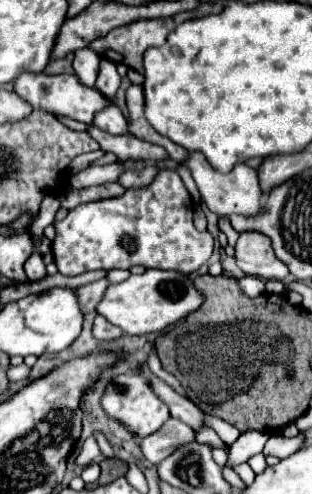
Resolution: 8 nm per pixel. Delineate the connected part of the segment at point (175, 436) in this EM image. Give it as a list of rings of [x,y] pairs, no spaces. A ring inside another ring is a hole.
[[[170,418],[158,432],[146,436],[146,440],[140,442],[140,448],[148,462],[160,464],[166,456],[170,456],[170,452],[174,452],[174,448],[178,448],[178,444],[188,444],[190,440],[194,440],[194,430],[184,422]]]

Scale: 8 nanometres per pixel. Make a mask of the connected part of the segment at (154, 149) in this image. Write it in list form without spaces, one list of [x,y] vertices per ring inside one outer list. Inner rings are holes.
[[[90,126],[88,134],[100,144],[104,152],[112,152],[118,160],[150,160],[150,162],[168,160],[168,152],[162,146],[138,140],[132,134],[112,136],[96,126]]]

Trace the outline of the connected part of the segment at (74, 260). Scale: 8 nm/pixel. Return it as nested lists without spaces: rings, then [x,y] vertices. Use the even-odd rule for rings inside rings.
[[[162,170],[144,190],[126,190],[120,198],[80,204],[54,226],[56,240],[52,242],[52,252],[58,272],[64,276],[78,276],[100,268],[130,268],[134,264],[190,274],[212,256],[212,236],[194,228],[192,198],[174,170]]]

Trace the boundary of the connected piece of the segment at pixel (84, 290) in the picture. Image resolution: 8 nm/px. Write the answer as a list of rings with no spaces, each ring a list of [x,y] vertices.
[[[102,278],[98,282],[92,282],[92,284],[86,284],[86,286],[78,288],[78,302],[80,302],[80,308],[82,308],[84,314],[96,310],[98,300],[102,300],[108,286],[110,286],[108,278]]]

